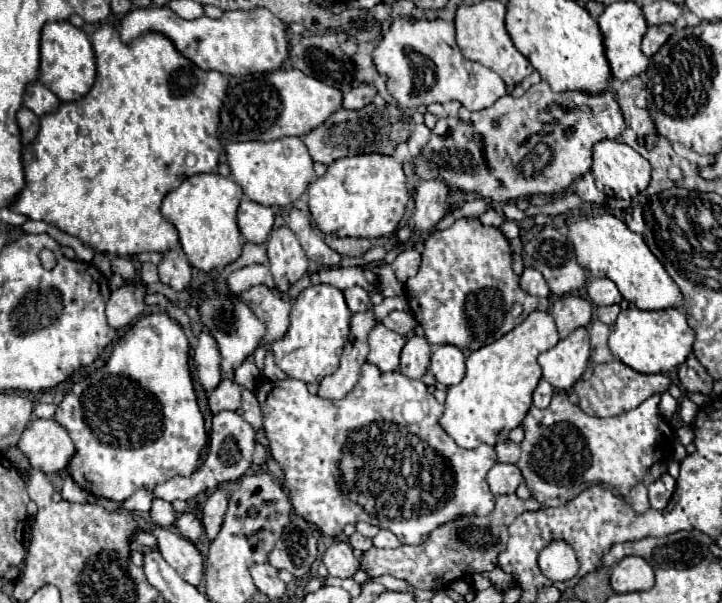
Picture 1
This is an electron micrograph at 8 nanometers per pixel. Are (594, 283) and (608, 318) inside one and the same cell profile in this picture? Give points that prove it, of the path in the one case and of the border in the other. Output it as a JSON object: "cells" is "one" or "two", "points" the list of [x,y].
{"cells":"two","points":[[593,308],[610,306],[613,304],[619,305]]}

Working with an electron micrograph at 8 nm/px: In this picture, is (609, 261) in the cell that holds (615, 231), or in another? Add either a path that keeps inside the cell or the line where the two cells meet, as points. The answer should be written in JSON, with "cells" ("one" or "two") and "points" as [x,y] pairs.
{"cells":"one","points":[[620,248]]}

